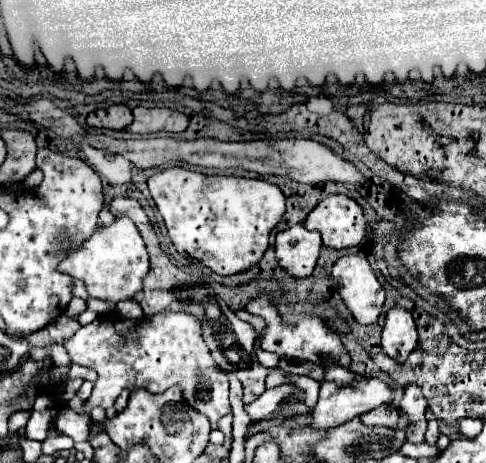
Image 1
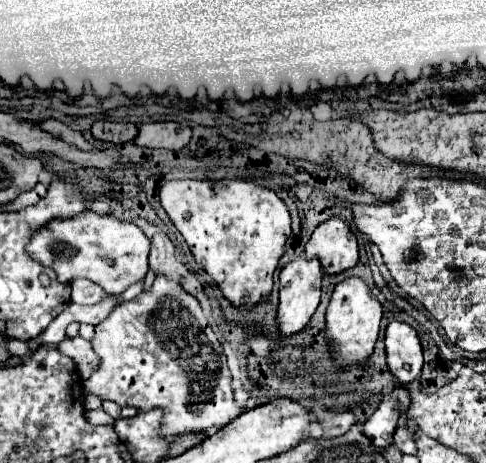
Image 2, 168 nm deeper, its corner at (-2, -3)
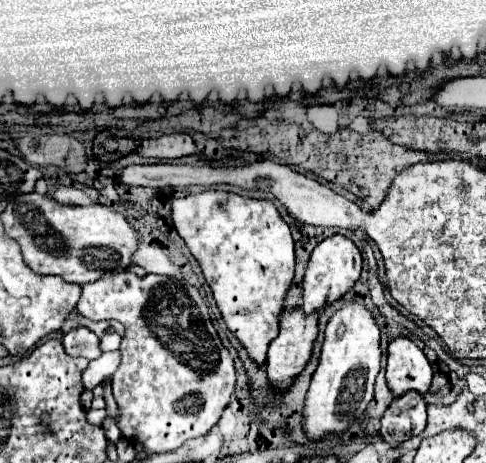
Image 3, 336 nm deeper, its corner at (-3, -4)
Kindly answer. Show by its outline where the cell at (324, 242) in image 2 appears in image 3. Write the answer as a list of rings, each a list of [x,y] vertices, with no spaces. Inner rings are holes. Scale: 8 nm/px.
[[[332,235],[326,237],[322,243],[318,243],[310,255],[308,269],[304,275],[304,311],[320,311],[324,305],[340,299],[344,293],[352,289],[352,285],[358,281],[362,269],[362,255],[358,247],[344,235]]]

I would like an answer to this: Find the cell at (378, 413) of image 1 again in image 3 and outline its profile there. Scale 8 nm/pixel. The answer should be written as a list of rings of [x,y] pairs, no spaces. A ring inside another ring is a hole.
[[[408,391],[394,399],[380,423],[380,437],[392,447],[398,447],[408,437],[418,435],[426,427],[426,403],[422,395]]]

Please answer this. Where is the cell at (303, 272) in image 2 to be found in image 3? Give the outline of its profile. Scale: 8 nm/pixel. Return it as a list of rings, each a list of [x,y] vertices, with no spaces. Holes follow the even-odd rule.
[[[302,307],[284,309],[280,315],[280,333],[268,347],[268,359],[266,359],[266,371],[270,385],[274,389],[286,389],[296,375],[302,373],[304,365],[310,359],[312,343],[318,335],[318,313],[304,313]]]

